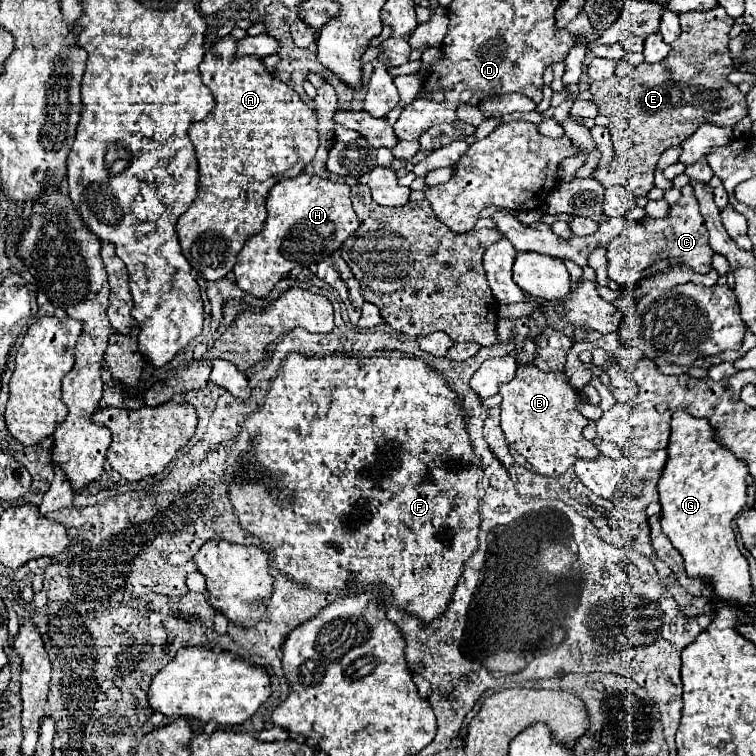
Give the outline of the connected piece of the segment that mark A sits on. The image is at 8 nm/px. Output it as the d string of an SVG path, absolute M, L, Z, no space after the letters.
M221 38L215 46L211 46L199 70L203 84L215 96L215 108L205 120L193 124L189 130L189 138L195 146L199 162L199 188L189 210L177 220L177 234L189 264L205 280L221 280L233 270L245 240L251 234L263 230L267 218L265 198L271 188L279 180L299 176L299 172L303 172L305 166L313 160L317 152L317 118L295 90L265 70L261 58L235 58L233 38Z

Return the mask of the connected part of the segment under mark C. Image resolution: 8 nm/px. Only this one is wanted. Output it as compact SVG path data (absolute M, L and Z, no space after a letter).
M681 196L671 206L669 216L665 218L629 221L627 228L619 236L615 236L605 248L607 248L607 276L615 280L623 290L631 290L639 280L679 264L687 264L695 272L709 272L713 256L713 250L709 246L709 234L695 196Z

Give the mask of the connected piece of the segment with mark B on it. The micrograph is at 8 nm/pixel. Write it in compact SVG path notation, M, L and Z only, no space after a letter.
M517 364L517 374L509 384L499 386L499 394L503 396L501 402L501 430L505 432L505 440L509 442L509 448L513 448L517 454L525 458L529 466L533 466L535 472L543 476L561 476L567 472L569 466L573 466L577 460L595 460L601 456L599 448L585 440L583 428L587 426L587 418L583 418L575 408L575 394L567 382L567 376L563 372L541 372L533 364Z

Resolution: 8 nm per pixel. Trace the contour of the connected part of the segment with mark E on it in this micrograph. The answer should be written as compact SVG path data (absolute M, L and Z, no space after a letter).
M717 6L713 10L703 12L683 12L681 18L681 36L671 44L671 52L661 62L643 62L631 70L631 76L611 76L607 80L591 82L591 102L599 106L599 114L605 114L611 124L611 142L613 142L613 160L605 168L597 168L593 178L601 182L605 188L609 186L623 186L633 196L647 196L647 192L653 188L653 174L657 170L659 156L675 146L681 144L687 136L695 132L695 128L701 122L709 122L723 128L733 128L745 114L747 106L743 102L745 94L727 80L727 62L733 62L733 56L727 48L729 42L729 30L733 26L733 20L727 16L723 6Z

